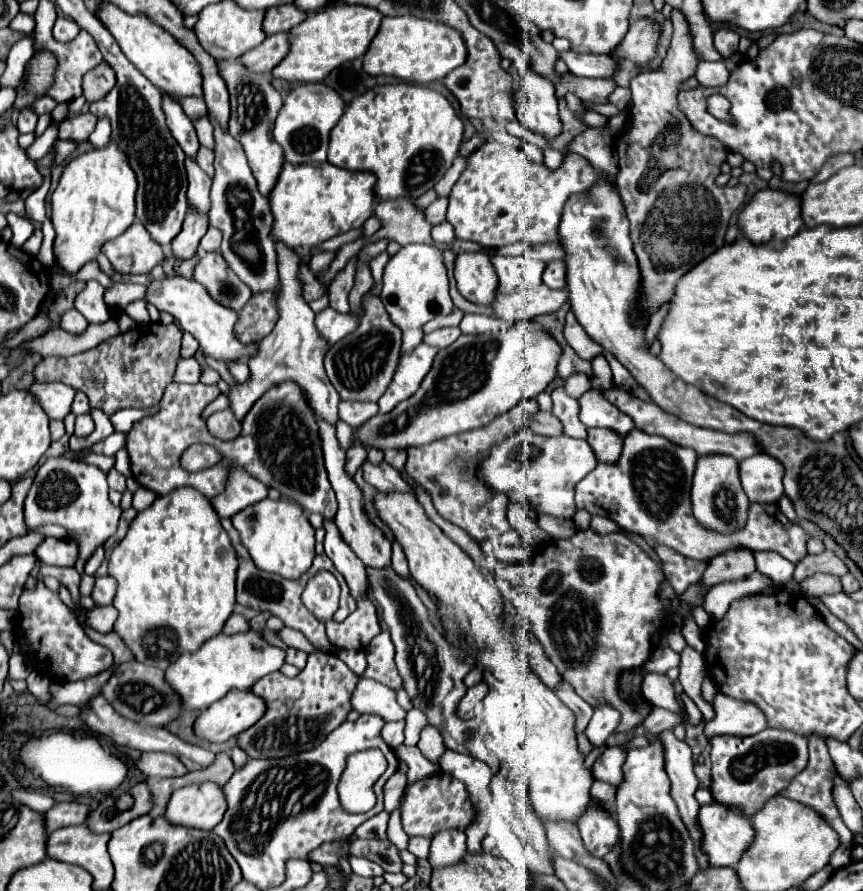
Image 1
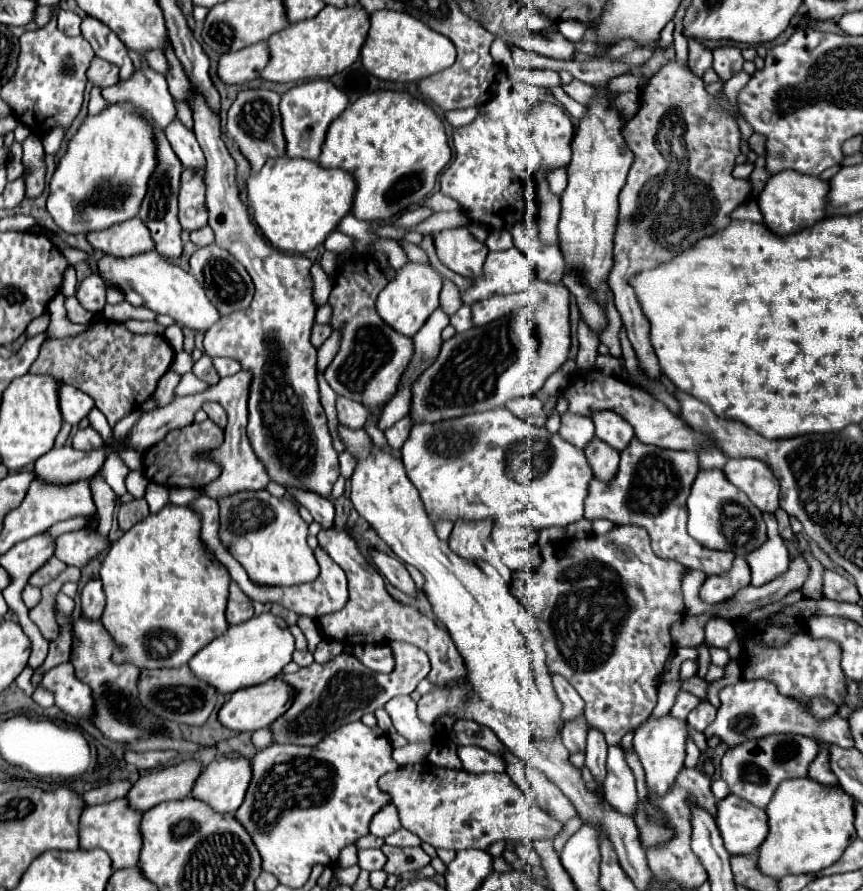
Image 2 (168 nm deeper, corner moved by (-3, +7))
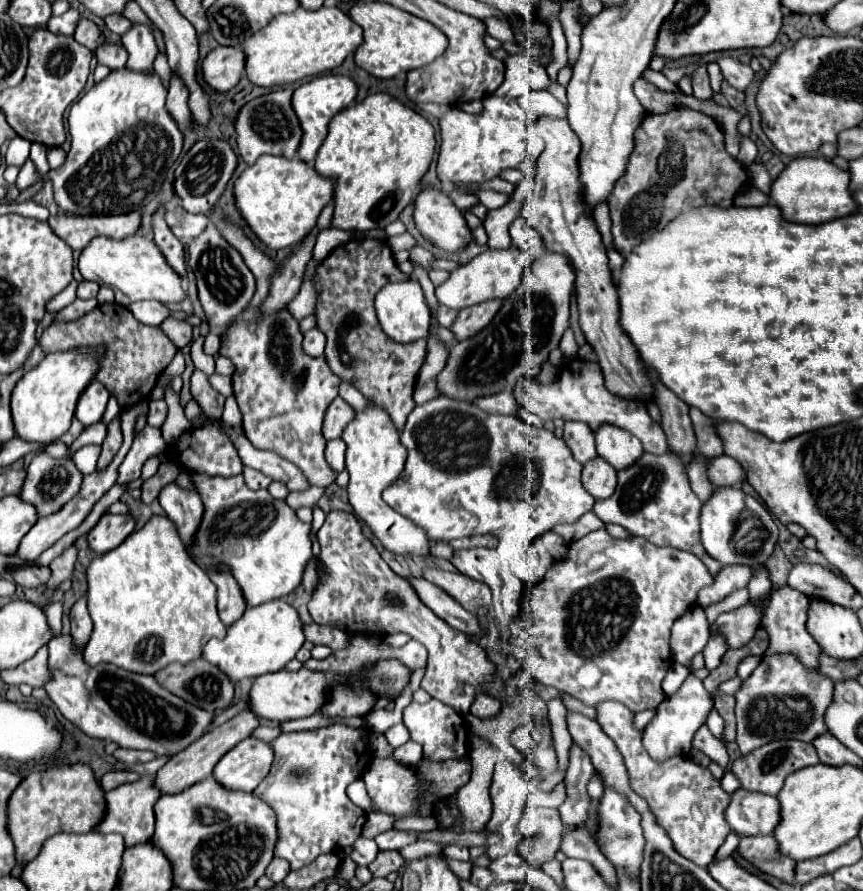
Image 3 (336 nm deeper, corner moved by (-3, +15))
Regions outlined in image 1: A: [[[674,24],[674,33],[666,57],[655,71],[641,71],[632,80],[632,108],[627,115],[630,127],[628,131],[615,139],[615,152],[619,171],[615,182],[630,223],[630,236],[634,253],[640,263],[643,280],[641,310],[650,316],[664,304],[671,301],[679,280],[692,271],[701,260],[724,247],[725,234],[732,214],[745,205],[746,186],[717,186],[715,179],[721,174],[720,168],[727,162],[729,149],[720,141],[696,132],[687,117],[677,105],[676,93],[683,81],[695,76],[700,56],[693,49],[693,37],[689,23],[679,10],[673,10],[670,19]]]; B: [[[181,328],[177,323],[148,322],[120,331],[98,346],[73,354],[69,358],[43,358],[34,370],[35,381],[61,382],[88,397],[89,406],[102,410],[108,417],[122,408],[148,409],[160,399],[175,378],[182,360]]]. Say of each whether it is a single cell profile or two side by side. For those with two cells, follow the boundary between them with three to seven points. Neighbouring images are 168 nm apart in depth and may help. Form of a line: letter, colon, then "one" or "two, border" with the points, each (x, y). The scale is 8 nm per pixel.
A: one
B: one

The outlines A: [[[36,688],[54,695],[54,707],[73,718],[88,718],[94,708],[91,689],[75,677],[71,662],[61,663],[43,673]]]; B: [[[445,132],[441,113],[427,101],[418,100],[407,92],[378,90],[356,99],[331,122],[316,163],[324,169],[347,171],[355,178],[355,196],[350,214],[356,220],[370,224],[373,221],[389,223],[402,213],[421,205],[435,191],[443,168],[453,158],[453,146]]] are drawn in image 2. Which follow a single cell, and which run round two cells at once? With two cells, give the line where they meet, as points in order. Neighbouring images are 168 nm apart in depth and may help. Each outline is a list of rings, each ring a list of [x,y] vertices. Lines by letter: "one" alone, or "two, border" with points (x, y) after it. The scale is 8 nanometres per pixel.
A: one
B: one

